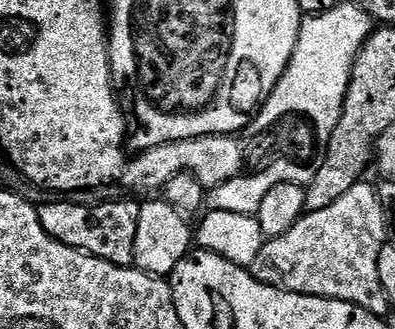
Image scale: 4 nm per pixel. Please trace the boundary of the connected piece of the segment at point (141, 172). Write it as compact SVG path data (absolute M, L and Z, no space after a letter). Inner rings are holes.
M203 135L202 137L183 139L182 141L170 141L157 147L151 147L150 149L139 152L135 156L137 159L129 158L127 160L122 176L123 186L125 188L128 186L132 191L152 191L148 193L156 193L163 189L174 176L187 173L193 175L206 189L217 187L226 181L236 178L237 175L245 170L244 151L240 148L238 140L239 138L230 135Z

